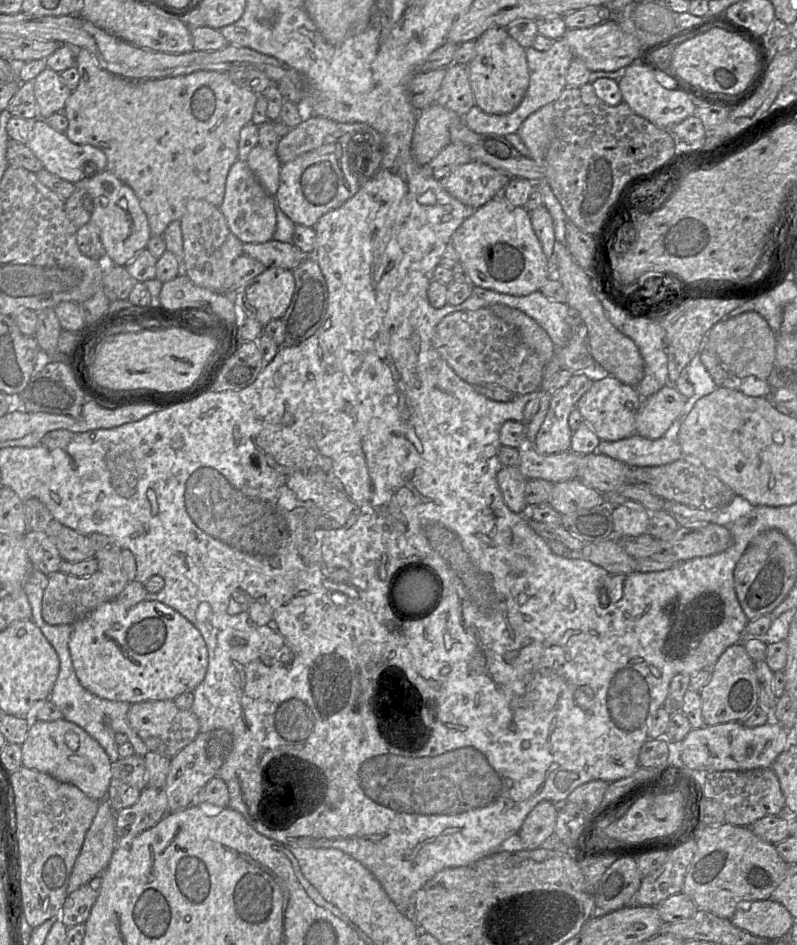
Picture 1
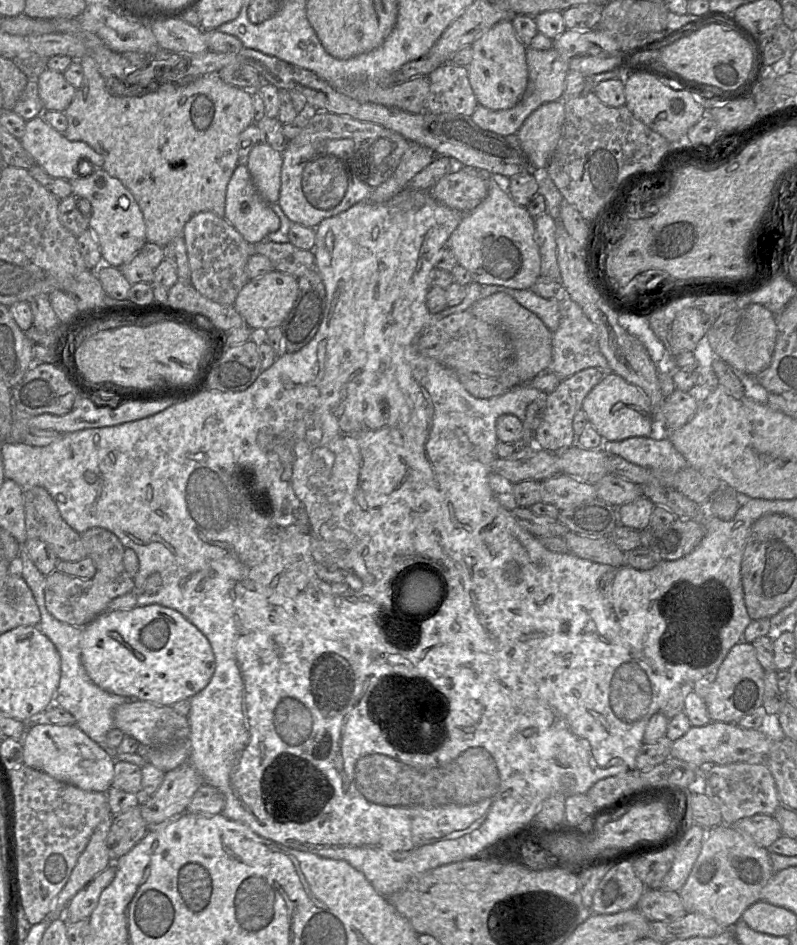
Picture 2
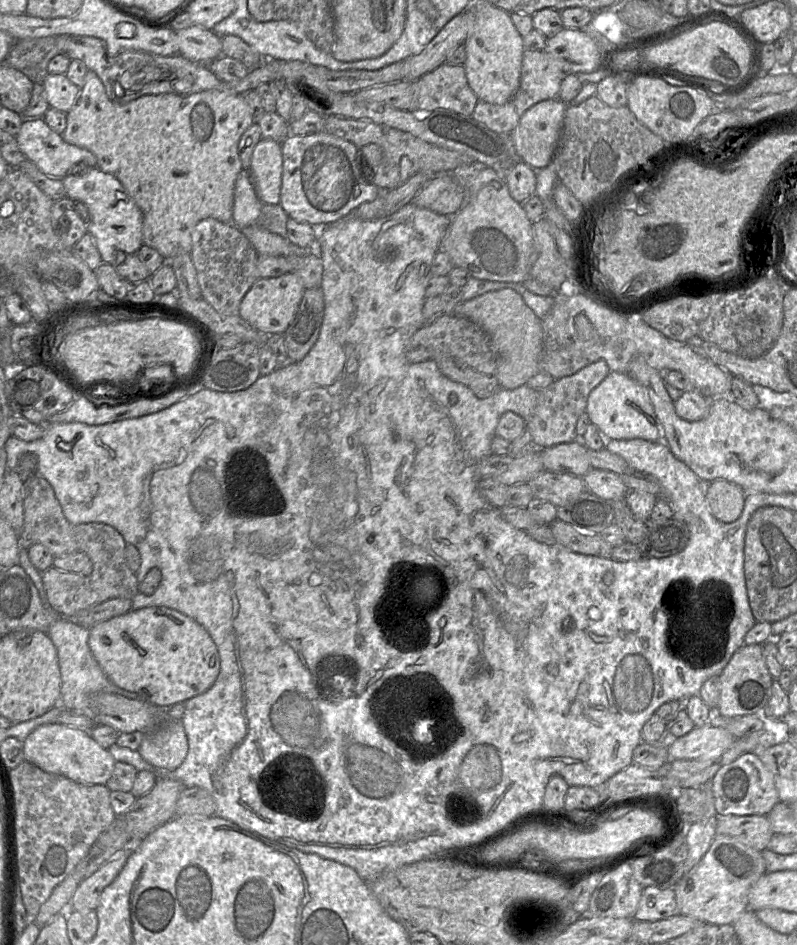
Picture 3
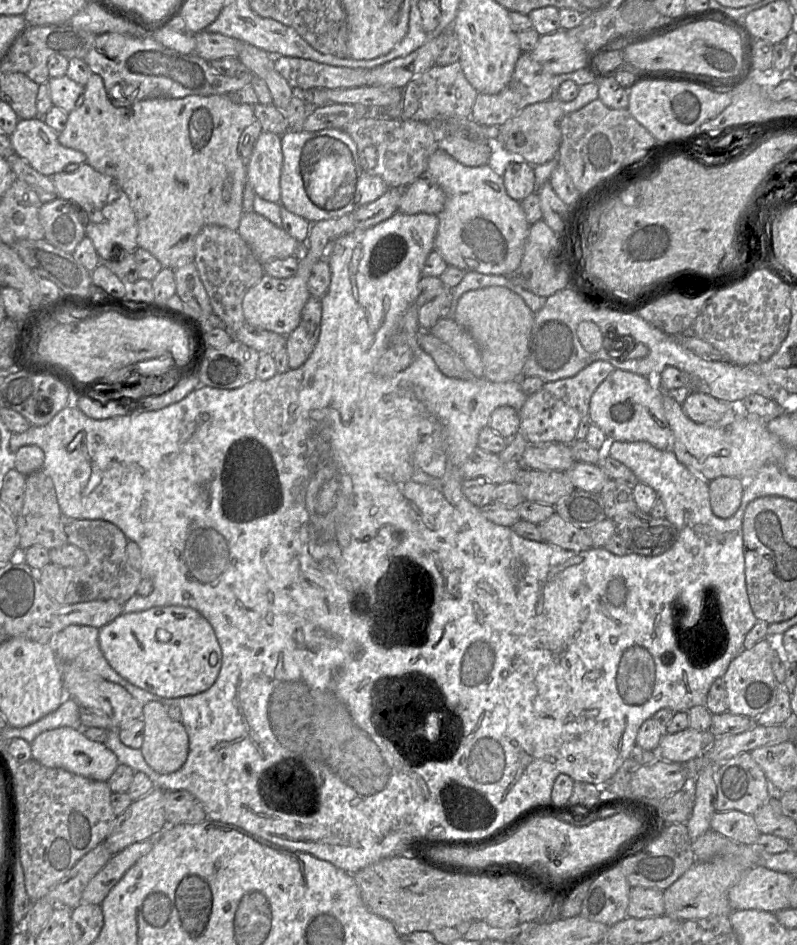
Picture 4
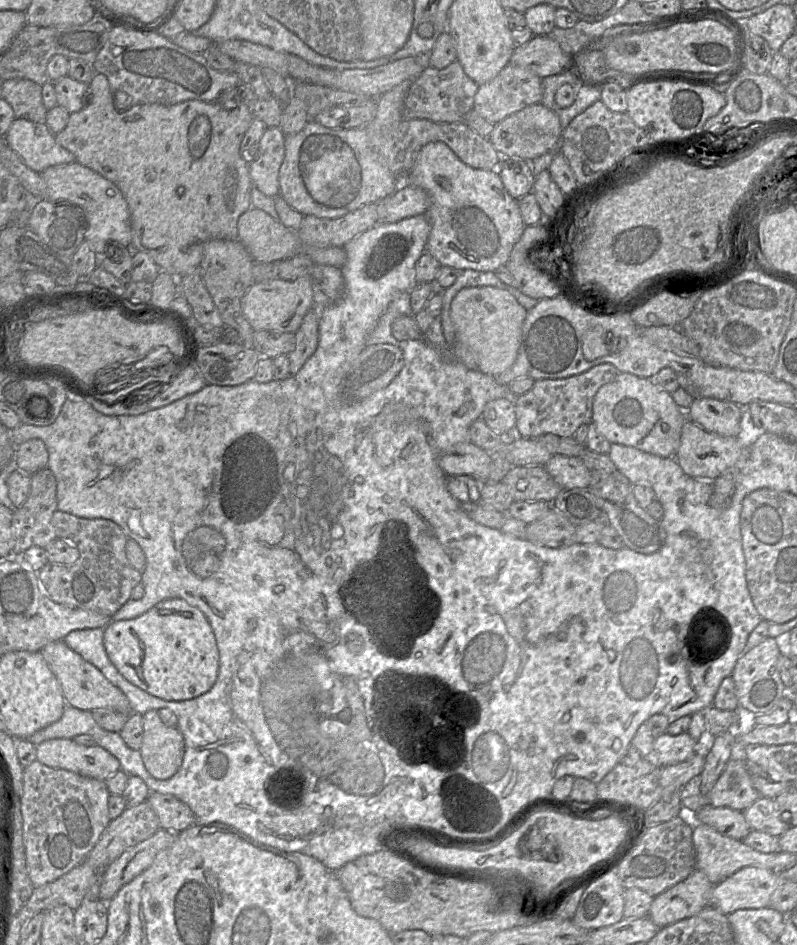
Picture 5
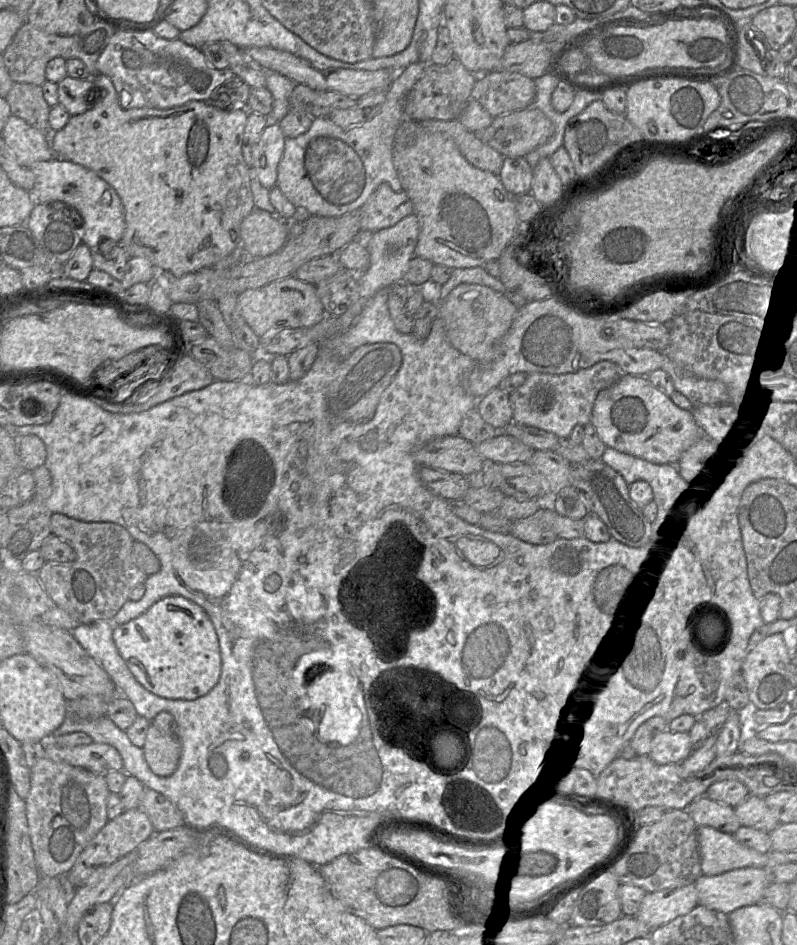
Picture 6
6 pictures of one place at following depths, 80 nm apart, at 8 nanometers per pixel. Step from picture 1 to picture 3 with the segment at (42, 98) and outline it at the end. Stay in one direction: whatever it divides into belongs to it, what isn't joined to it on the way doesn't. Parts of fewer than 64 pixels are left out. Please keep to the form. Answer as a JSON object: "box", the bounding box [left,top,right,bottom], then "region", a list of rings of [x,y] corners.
{"box":[42,73,81,113],"region":[[[49,73],[43,80],[42,85],[49,107],[63,113],[70,111],[81,90],[65,74]]]}

